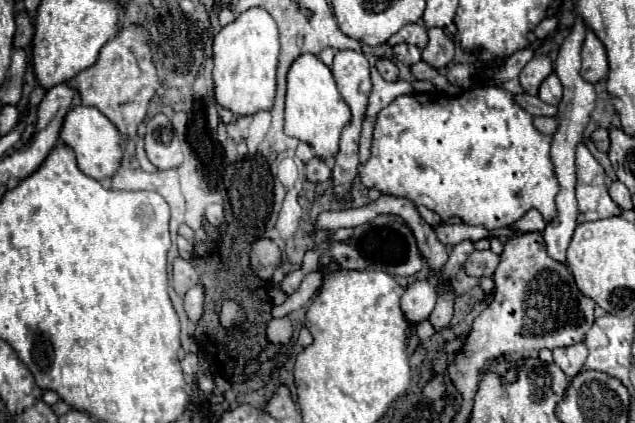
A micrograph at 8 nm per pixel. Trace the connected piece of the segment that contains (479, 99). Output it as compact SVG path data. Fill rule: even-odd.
M477 86L477 88L471 88L467 92L463 92L461 96L457 98L449 98L449 96L437 96L437 94L419 94L419 92L413 92L413 94L403 94L403 96L397 96L391 104L387 104L379 114L377 114L377 120L375 120L375 132L373 132L373 144L371 144L371 158L367 164L361 164L359 166L359 176L361 176L361 182L367 186L367 188L377 188L381 194L389 194L389 196L403 196L407 200L411 200L413 204L423 204L427 206L429 210L437 212L441 216L441 220L447 220L451 216L459 216L465 224L471 224L471 226L485 226L487 230L495 230L495 228L505 228L505 226L511 226L515 220L519 220L529 208L537 208L545 222L551 222L557 214L557 208L555 208L555 196L559 192L559 186L555 182L555 172L553 172L553 164L551 164L551 158L549 158L549 146L551 146L551 138L537 132L535 126L533 126L533 116L529 112L525 112L521 106L517 106L513 102L513 94L503 90L503 88L497 88L497 86Z

